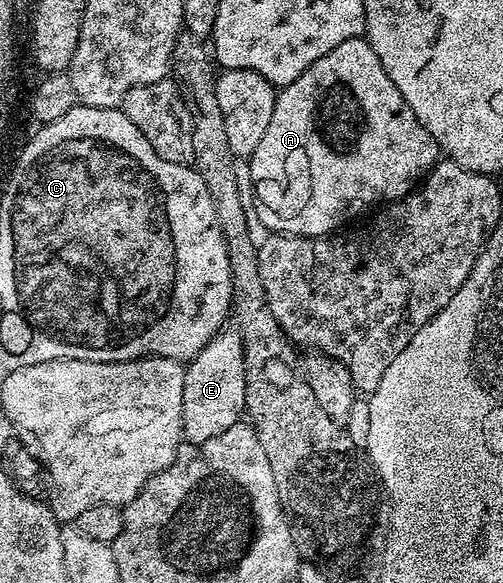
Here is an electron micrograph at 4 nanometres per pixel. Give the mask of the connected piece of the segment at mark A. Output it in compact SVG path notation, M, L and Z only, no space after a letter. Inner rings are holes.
M356 37L347 39L347 43L339 43L339 47L335 47L335 51L327 51L323 59L315 59L315 63L311 63L311 67L307 67L307 71L303 71L299 79L295 79L278 92L275 111L271 111L271 124L267 126L267 132L263 134L259 147L255 147L255 151L247 160L251 167L255 207L259 211L259 219L263 219L263 227L267 227L270 233L290 233L296 237L327 237L340 230L344 226L341 225L344 221L359 216L364 209L372 210L382 203L397 201L413 192L437 164L439 150L435 139L427 131L427 127L423 127L423 123L415 119L415 111L411 111L403 95L399 95L399 87L391 83L391 75L383 71L383 63L379 63L379 55L375 55L368 40L365 37Z

